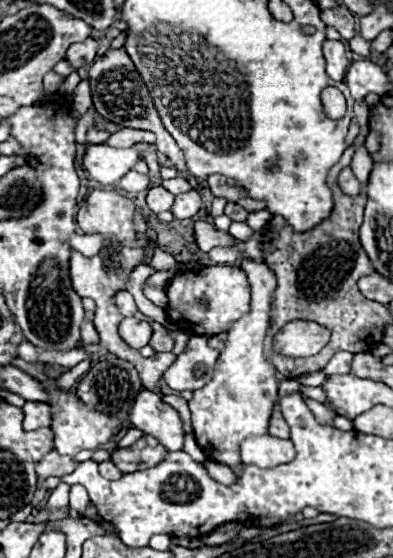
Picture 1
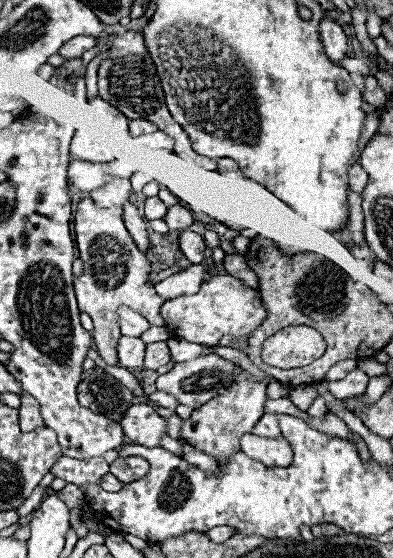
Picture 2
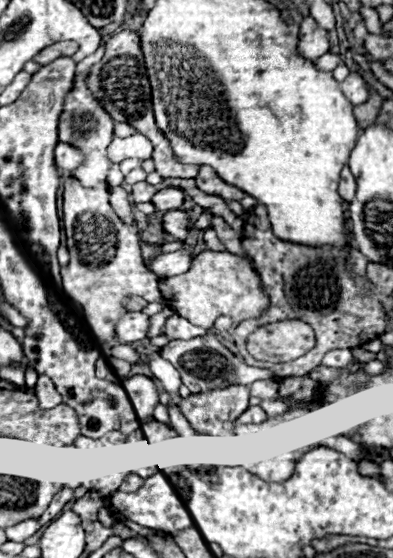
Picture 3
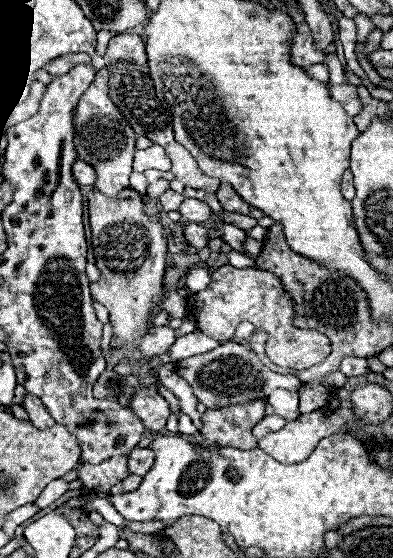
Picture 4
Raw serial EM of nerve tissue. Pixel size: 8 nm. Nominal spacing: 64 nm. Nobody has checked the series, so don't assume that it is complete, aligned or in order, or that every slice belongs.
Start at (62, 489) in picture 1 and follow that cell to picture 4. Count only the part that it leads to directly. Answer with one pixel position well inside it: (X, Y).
(53, 537)

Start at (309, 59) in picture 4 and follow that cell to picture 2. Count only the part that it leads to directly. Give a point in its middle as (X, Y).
(335, 43)

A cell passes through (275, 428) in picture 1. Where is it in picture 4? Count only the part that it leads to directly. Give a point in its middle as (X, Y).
(270, 425)

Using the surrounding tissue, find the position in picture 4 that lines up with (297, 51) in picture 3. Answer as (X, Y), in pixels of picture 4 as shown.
(297, 58)

